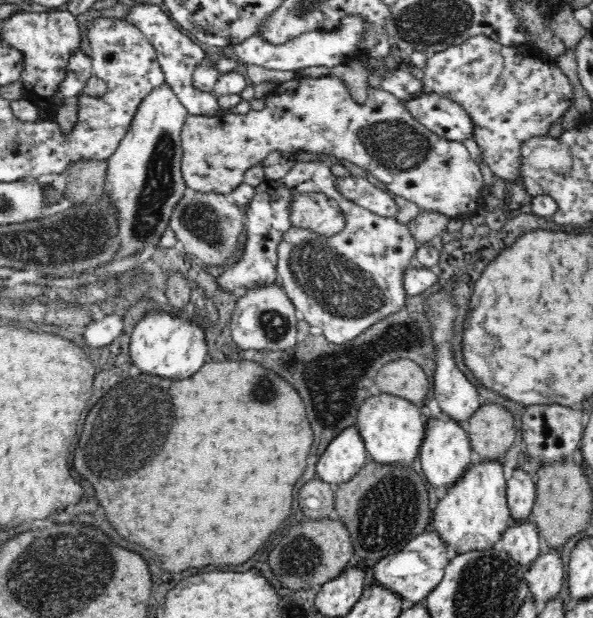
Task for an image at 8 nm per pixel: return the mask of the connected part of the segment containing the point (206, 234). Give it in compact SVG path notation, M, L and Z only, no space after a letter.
M195 191L192 199L182 195L169 220L170 229L176 234L178 241L182 242L182 248L197 264L222 267L228 263L228 259L231 259L232 264L242 255L244 219L244 212L229 195Z

